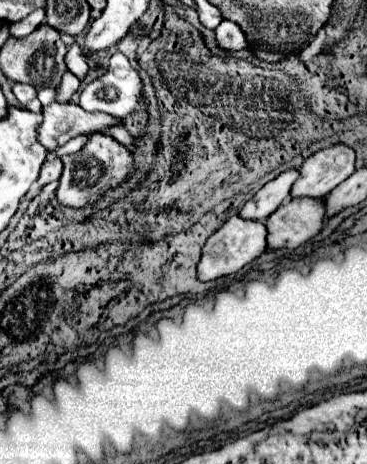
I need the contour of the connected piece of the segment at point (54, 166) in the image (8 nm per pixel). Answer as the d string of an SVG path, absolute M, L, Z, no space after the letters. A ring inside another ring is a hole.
M47 159L47 161L43 163L41 173L39 173L39 179L37 179L39 187L43 187L45 183L49 183L49 181L53 181L53 179L59 179L61 169L63 169L63 163L61 163L59 159Z

